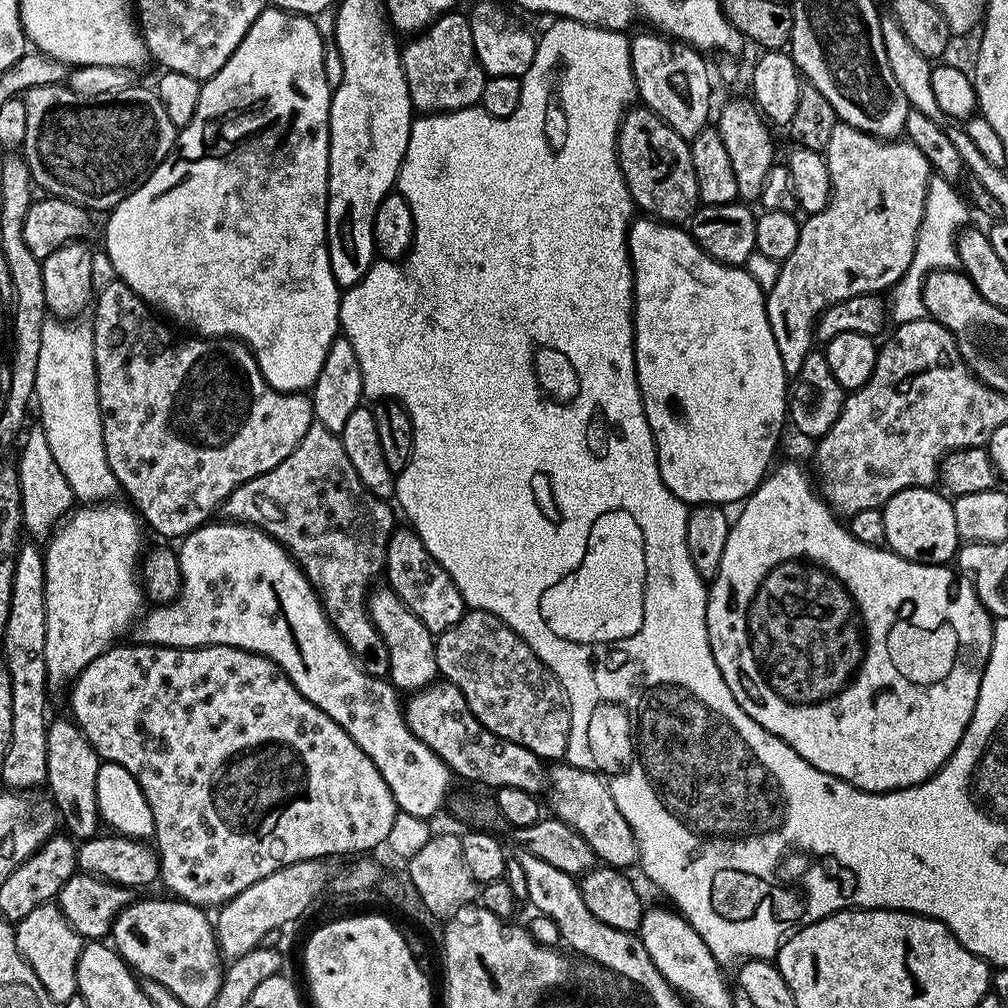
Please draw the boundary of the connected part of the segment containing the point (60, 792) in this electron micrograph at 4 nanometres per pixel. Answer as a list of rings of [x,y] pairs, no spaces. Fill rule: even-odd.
[[[54,719],[47,725],[46,734],[46,770],[48,771],[46,788],[50,799],[56,804],[56,811],[65,828],[77,841],[89,840],[101,831],[102,821],[98,810],[98,770],[102,763],[100,755],[90,746],[82,730],[71,719]]]

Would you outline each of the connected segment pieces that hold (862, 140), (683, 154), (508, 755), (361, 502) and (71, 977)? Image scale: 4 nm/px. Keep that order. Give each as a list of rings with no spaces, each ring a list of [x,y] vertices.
[[[837,122],[830,134],[826,149],[828,173],[832,176],[832,194],[821,212],[811,213],[800,225],[800,237],[790,256],[779,265],[777,281],[766,292],[768,321],[782,354],[785,372],[795,374],[802,370],[809,352],[814,348],[814,329],[818,308],[812,305],[812,292],[808,289],[808,276],[815,272],[832,272],[831,303],[846,298],[880,294],[899,283],[914,258],[915,240],[923,218],[928,180],[934,175],[933,167],[918,146],[907,138],[881,138],[854,126]]]
[[[629,107],[625,112],[616,134],[616,155],[620,158],[620,169],[632,195],[632,203],[649,217],[666,224],[683,225],[691,221],[701,206],[691,143],[682,139],[651,108],[636,107]]]
[[[445,680],[433,681],[431,686],[411,693],[403,705],[404,717],[410,730],[452,771],[453,777],[485,784],[489,790],[502,786],[518,786],[518,790],[543,793],[546,788],[546,764],[526,746],[498,738],[466,706],[466,698],[458,686]]]
[[[314,422],[310,430],[306,430],[302,442],[298,442],[298,446],[294,446],[278,466],[274,466],[274,470],[266,470],[266,474],[258,474],[258,478],[235,488],[220,507],[225,519],[252,524],[286,549],[311,582],[332,629],[348,643],[349,650],[359,659],[364,671],[369,676],[381,678],[388,675],[388,652],[368,613],[368,594],[370,586],[379,581],[376,579],[379,576],[381,579],[388,543],[398,524],[392,517],[393,505],[388,503],[387,499],[362,486],[362,478],[358,478],[358,470],[354,470],[350,458],[346,458],[339,435]]]
[[[52,902],[30,910],[26,918],[15,921],[14,927],[18,950],[24,955],[26,962],[30,962],[34,974],[38,974],[38,982],[46,986],[50,998],[55,1000],[57,1005],[63,1006],[67,1000],[77,995],[76,971],[85,941],[74,930],[74,926],[70,926],[60,907]]]

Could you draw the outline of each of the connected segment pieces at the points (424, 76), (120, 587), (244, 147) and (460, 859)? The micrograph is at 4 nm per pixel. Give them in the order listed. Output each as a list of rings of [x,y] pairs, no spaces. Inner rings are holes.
[[[453,10],[440,16],[423,32],[413,35],[407,45],[403,45],[400,57],[406,74],[406,86],[410,90],[413,109],[420,114],[439,114],[441,112],[457,112],[480,104],[486,73],[474,54],[474,38],[472,27],[468,25],[467,15]]]
[[[92,502],[77,507],[47,541],[48,549],[43,549],[44,661],[53,689],[71,685],[78,673],[113,647],[145,611],[146,592],[138,575],[142,520],[127,503],[116,503]]]
[[[271,6],[265,8],[262,14],[258,14],[258,18],[250,26],[250,30],[246,34],[246,38],[242,38],[242,42],[238,42],[238,50],[234,50],[234,54],[226,62],[226,66],[222,66],[222,70],[218,70],[218,74],[211,76],[209,80],[203,81],[200,85],[200,97],[198,98],[198,110],[194,110],[194,118],[190,118],[190,122],[185,128],[179,129],[176,137],[175,154],[167,156],[163,162],[153,171],[149,172],[146,179],[139,186],[133,188],[122,203],[117,208],[111,209],[107,213],[108,225],[104,228],[104,244],[103,251],[108,253],[110,262],[112,263],[113,273],[126,286],[130,286],[130,290],[134,290],[134,294],[138,294],[144,299],[144,303],[153,309],[165,312],[165,317],[173,316],[180,324],[185,324],[193,333],[199,334],[204,338],[231,338],[238,340],[242,344],[248,345],[252,349],[260,373],[264,375],[264,381],[279,392],[299,392],[311,389],[315,384],[318,374],[322,374],[322,362],[326,362],[326,354],[328,348],[338,338],[341,331],[340,326],[340,298],[342,290],[336,285],[334,274],[330,270],[330,258],[328,257],[328,239],[326,238],[326,210],[328,209],[328,147],[330,146],[330,130],[328,129],[328,119],[330,118],[330,102],[332,101],[333,85],[329,84],[326,78],[326,70],[324,69],[324,45],[326,41],[320,37],[320,29],[317,21],[310,16],[299,16],[297,12],[283,12],[281,8],[273,8]]]
[[[437,831],[428,839],[426,846],[418,850],[418,854],[407,857],[406,864],[406,875],[410,882],[414,882],[418,894],[422,894],[422,902],[426,902],[433,917],[451,917],[464,904],[471,904],[477,899],[478,885],[474,874],[470,874],[466,866],[462,842],[457,833]]]

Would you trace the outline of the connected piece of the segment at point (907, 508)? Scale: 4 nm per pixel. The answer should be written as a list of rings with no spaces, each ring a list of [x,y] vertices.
[[[935,487],[907,488],[884,503],[886,518],[886,538],[884,544],[896,555],[913,560],[916,564],[943,564],[957,555],[962,541],[958,526],[954,526],[952,500],[943,491],[935,492]]]

